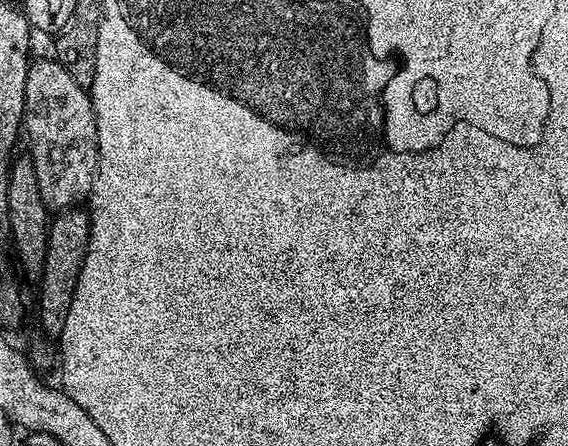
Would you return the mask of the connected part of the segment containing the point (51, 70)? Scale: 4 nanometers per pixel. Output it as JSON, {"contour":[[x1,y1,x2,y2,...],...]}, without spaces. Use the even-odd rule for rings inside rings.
{"contour":[[54,58,39,59,30,64,25,77,25,111,23,112,25,135,31,138,29,154,37,169,37,185,41,185,41,197,48,209,71,209,88,198,91,186,99,170,99,138,95,110,88,88,77,85,69,73]]}

